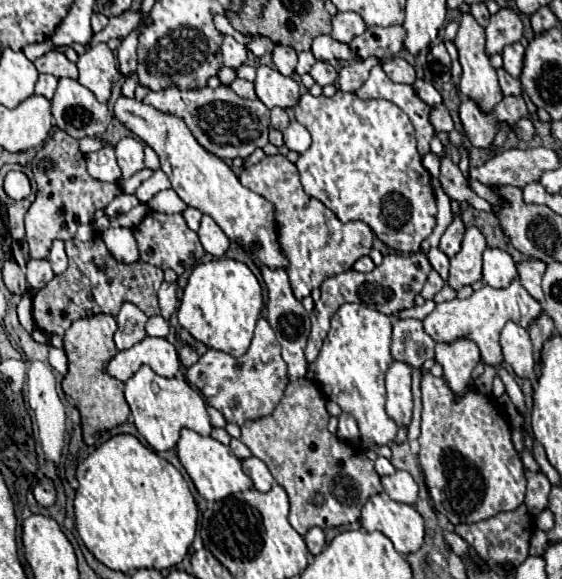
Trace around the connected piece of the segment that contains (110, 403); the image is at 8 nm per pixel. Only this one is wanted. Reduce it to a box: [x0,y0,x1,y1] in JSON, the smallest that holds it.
[62,313,130,445]

